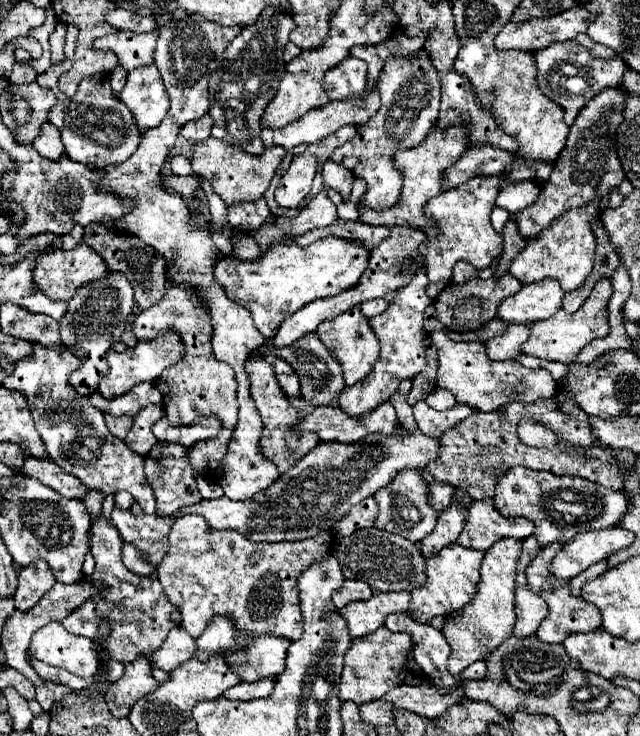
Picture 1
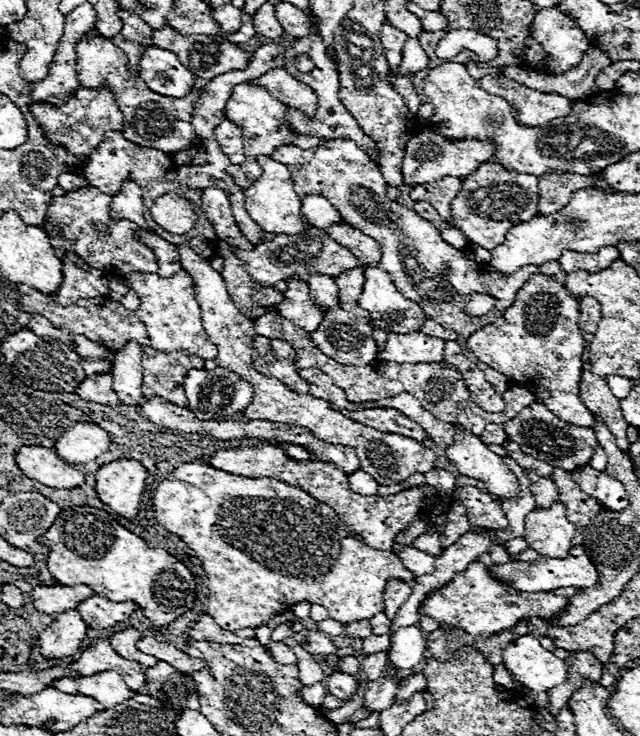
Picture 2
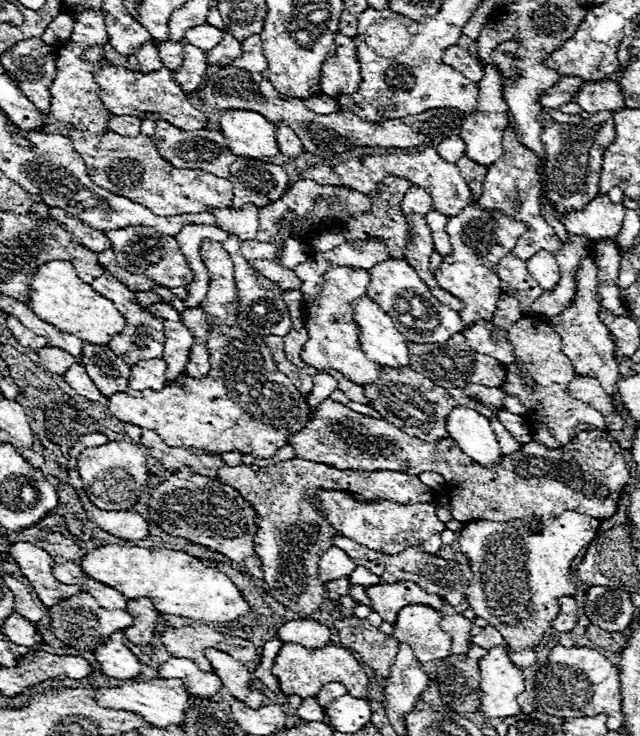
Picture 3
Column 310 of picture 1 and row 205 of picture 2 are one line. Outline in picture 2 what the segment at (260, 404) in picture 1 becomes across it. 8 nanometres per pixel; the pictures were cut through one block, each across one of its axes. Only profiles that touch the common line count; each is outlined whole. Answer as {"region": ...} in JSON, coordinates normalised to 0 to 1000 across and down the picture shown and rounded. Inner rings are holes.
{"region":[[[688,242],[681,247],[669,247],[669,250],[656,250],[647,253],[641,261],[644,272],[663,272],[672,274],[675,280],[681,280],[681,285],[688,288],[691,296],[703,296],[703,277],[713,269],[713,264],[722,255],[722,245],[719,242]]]}

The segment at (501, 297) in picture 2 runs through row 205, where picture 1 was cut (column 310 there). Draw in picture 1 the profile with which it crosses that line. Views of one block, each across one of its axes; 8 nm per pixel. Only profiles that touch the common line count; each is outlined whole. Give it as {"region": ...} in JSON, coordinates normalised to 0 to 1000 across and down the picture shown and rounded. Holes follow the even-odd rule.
{"region":[[[491,451],[459,462],[456,470],[431,473],[428,484],[450,492],[459,500],[459,505],[469,514],[469,533],[472,533],[475,543],[481,543],[491,552],[525,552],[528,538],[538,530],[534,495],[516,481],[513,473],[506,473],[506,467],[500,465],[500,459]]]}

